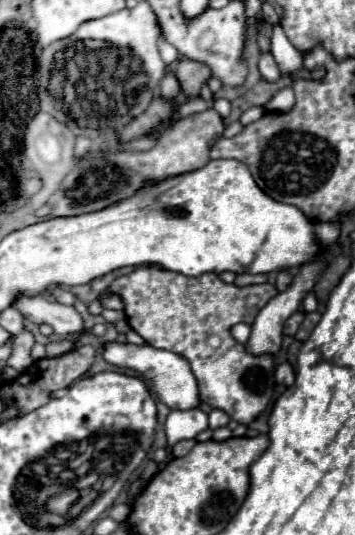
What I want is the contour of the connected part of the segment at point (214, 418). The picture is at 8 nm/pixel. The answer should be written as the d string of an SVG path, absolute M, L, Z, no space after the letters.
M211 410L209 412L209 428L211 430L221 428L221 426L227 426L227 422L229 422L229 416L223 410Z

